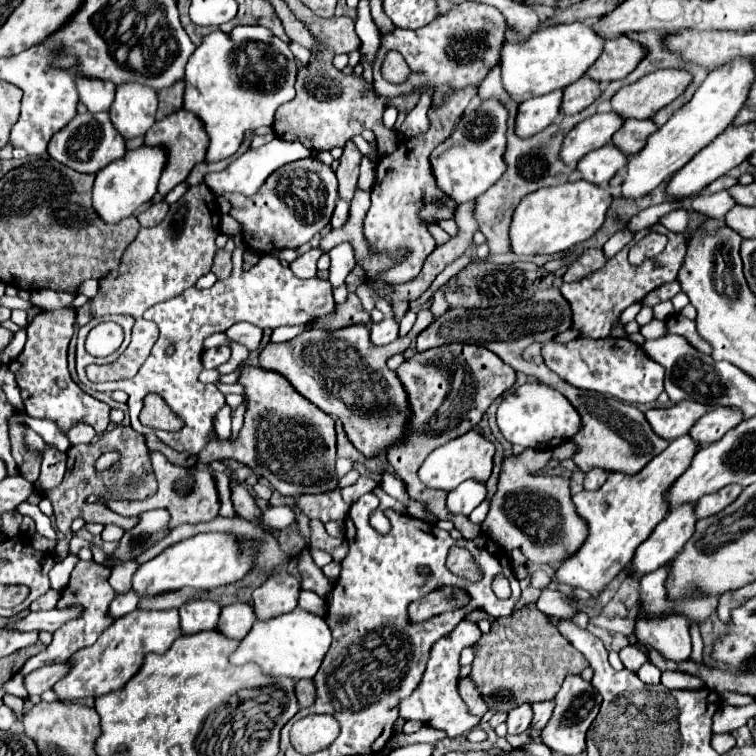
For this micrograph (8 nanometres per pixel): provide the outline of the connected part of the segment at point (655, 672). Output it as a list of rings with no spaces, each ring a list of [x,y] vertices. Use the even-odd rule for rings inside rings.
[[[646,662],[640,670],[638,670],[638,676],[640,680],[644,680],[646,684],[660,684],[660,670],[652,664],[652,662]]]

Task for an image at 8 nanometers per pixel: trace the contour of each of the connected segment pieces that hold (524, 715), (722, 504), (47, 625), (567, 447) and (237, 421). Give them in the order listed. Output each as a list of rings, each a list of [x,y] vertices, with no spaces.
[[[522,704],[522,706],[514,708],[506,718],[508,734],[522,734],[530,726],[530,720],[532,720],[530,704]]]
[[[730,484],[730,486],[724,486],[722,490],[714,492],[714,494],[708,494],[704,498],[700,498],[694,506],[694,514],[698,520],[702,518],[708,518],[708,516],[714,516],[718,514],[720,510],[724,510],[728,504],[732,504],[738,496],[740,496],[742,488],[738,484]]]
[[[68,606],[68,608],[54,608],[48,612],[30,612],[26,618],[22,618],[16,624],[10,624],[10,628],[18,630],[58,630],[64,622],[76,620],[84,614],[82,606]]]
[[[564,442],[562,446],[558,446],[558,448],[552,450],[552,458],[558,460],[558,462],[562,462],[562,460],[566,460],[566,458],[570,458],[574,454],[574,448],[576,446],[572,442]]]
[[[244,404],[236,410],[236,414],[234,411],[231,413],[231,420],[232,420],[232,433],[231,433],[231,440],[235,440],[239,434],[239,431],[243,425],[243,417],[244,417]]]

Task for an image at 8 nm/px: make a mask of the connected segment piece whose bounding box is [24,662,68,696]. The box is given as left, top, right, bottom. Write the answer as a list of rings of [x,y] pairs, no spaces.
[[[52,664],[52,666],[42,666],[28,676],[24,676],[24,686],[28,690],[28,696],[40,696],[42,692],[50,690],[54,682],[58,682],[64,674],[68,672],[68,664]]]

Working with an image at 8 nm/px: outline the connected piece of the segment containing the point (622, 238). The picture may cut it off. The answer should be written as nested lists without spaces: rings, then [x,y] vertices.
[[[621,229],[617,231],[603,246],[603,251],[607,260],[611,259],[619,252],[630,240],[634,234],[628,230]]]

